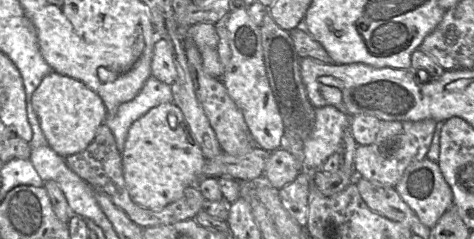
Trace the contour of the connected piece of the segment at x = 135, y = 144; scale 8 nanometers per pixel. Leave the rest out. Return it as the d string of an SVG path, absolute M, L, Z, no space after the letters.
M164 103L136 120L128 131L121 154L123 173L131 199L139 206L159 210L180 199L186 188L202 177L206 158L194 139L181 109Z

